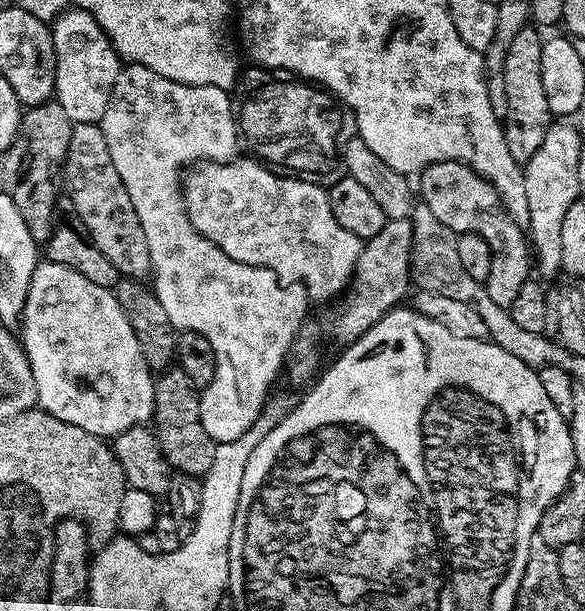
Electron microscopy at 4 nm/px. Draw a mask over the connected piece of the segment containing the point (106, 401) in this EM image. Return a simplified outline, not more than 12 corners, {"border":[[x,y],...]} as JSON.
{"border":[[37,263],[18,334],[39,407],[101,438],[151,421],[113,289]]}

